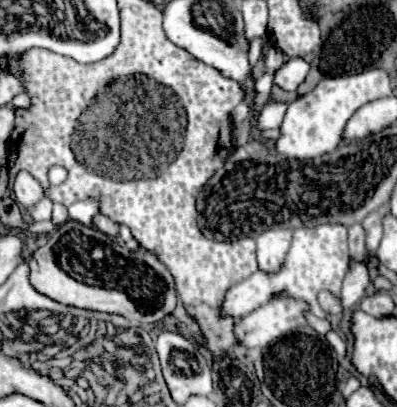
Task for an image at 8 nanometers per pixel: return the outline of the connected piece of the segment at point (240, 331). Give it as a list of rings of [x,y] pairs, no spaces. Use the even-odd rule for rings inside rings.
[[[271,299],[233,325],[233,333],[243,347],[265,347],[269,341],[305,325],[307,305],[295,299]]]

